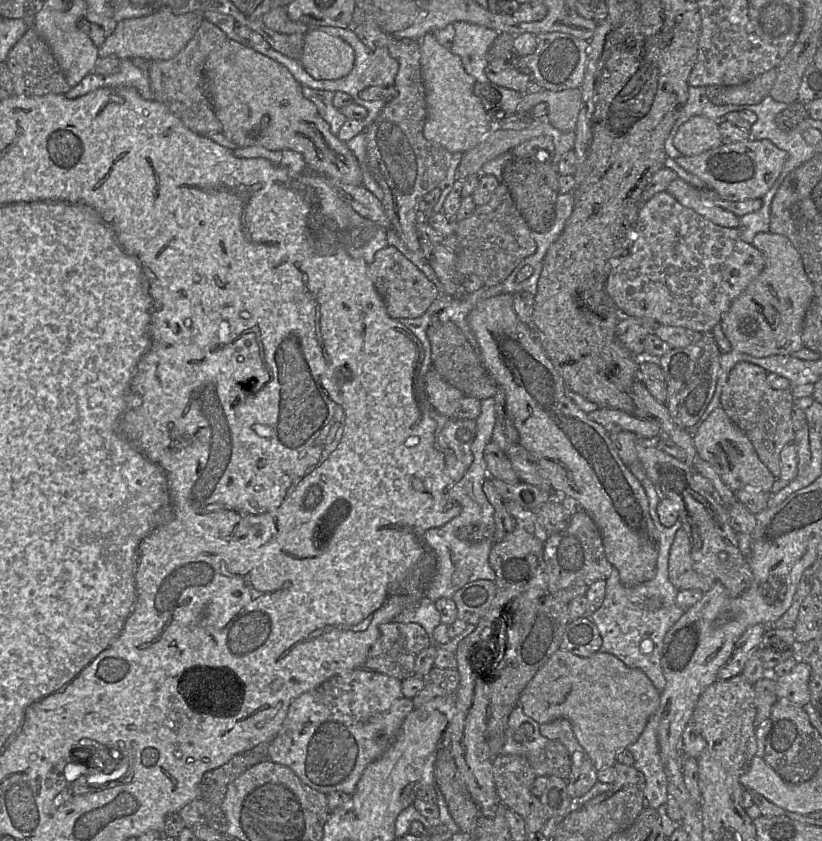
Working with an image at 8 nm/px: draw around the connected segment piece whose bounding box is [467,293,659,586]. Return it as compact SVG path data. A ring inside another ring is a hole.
M499 294L480 301L467 318L480 349L481 359L496 385L503 388L509 415L519 433L519 443L536 459L540 475L547 480L552 494L576 499L597 526L605 556L619 572L625 586L654 578L659 554L658 531L649 513L645 490L615 450L606 430L588 418L564 392L564 382L544 352L536 332L523 323L513 307L513 295Z

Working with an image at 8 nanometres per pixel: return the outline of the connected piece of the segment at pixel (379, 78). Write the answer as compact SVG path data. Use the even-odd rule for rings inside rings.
M352 22L348 28L322 26L311 29L318 29L326 34L338 37L347 42L353 48L355 55L354 66L351 72L347 76L337 80L315 80L305 71L300 61L291 59L275 51L265 40L261 43L252 43L249 40L247 45L252 49L254 49L255 51L283 65L301 86L307 86L309 88L316 90L324 90L330 92L344 92L346 94L349 94L353 98L355 104L363 106L367 110L367 116L362 121L364 128L368 127L375 120L375 118L378 116L381 110L384 108L386 102L366 101L359 97L359 93L362 90L372 86L393 85L399 69L398 61L390 56L388 48L386 47L376 48L374 50L368 48L355 34L354 25L352 25Z

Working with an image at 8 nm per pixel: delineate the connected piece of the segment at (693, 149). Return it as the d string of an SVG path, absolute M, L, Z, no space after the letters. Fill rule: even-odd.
M694 116L683 123L673 140L683 156L696 156L723 144L719 129L720 120Z

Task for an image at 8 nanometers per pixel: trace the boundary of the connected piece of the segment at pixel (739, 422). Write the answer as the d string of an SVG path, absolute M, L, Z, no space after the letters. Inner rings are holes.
M739 362L728 375L720 402L721 408L731 421L749 438L759 459L773 476L779 479L780 452L786 445L793 442L796 433L791 418L794 405L791 389L772 388L767 382L765 369L749 362Z

